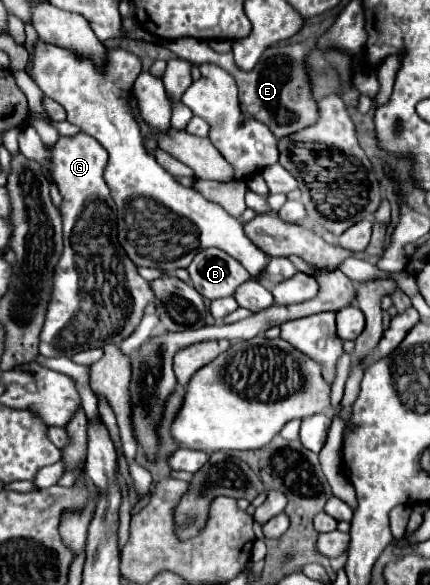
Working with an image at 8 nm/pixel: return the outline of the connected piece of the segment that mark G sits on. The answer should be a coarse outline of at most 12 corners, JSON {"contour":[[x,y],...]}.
{"contour":[[105,148],[19,150],[63,196],[47,358],[119,344],[153,300],[117,242]]}

